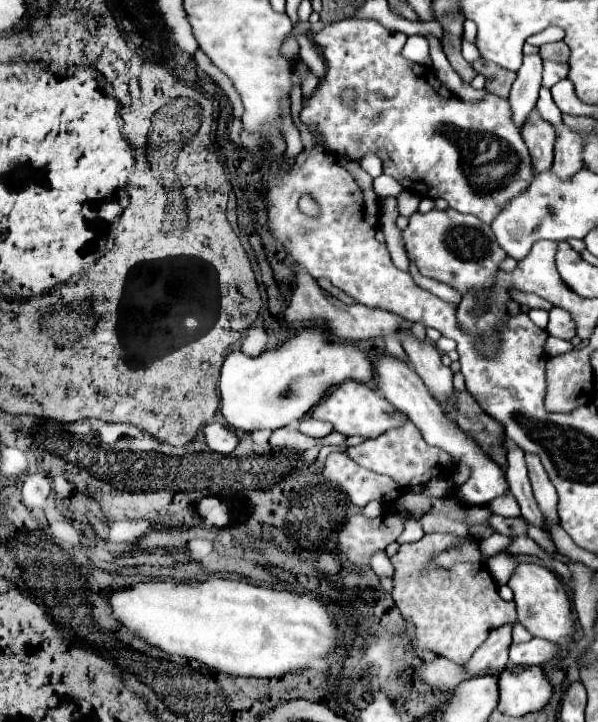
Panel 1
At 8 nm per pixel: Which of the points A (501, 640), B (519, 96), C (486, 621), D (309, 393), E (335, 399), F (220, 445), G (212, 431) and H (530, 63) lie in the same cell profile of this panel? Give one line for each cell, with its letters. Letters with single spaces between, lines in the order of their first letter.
A
B H
C
D
E
F G

